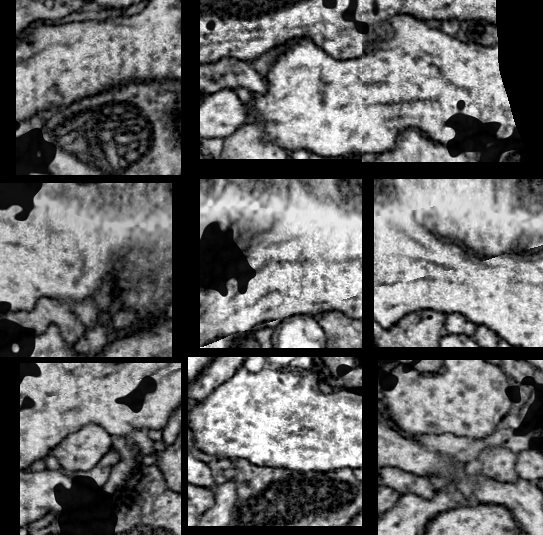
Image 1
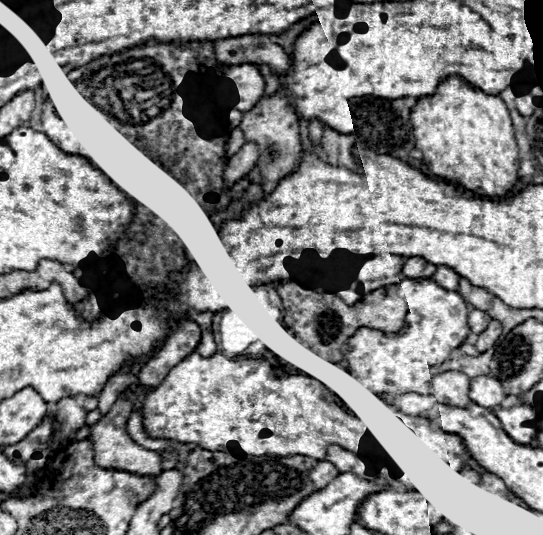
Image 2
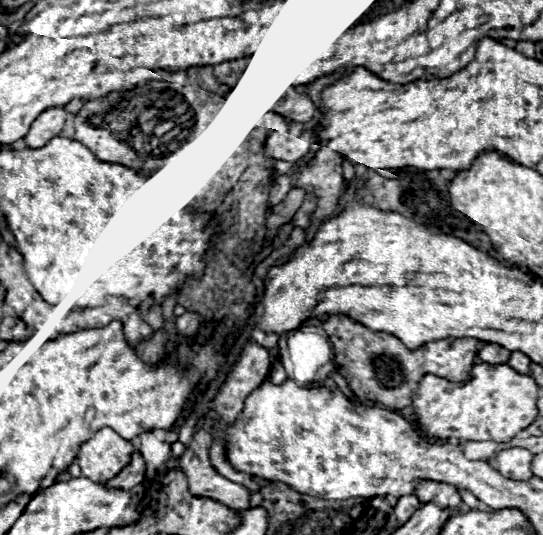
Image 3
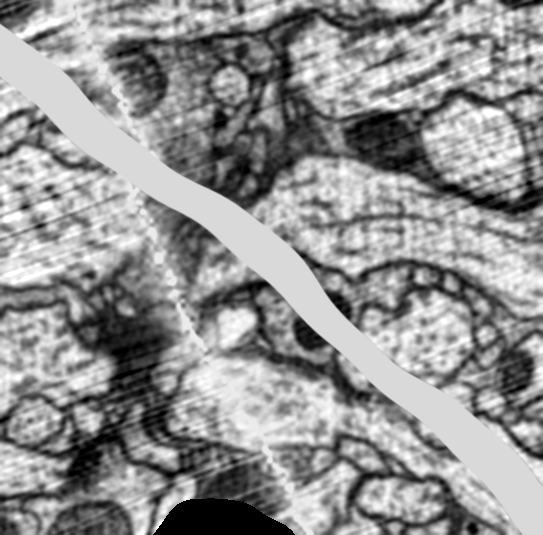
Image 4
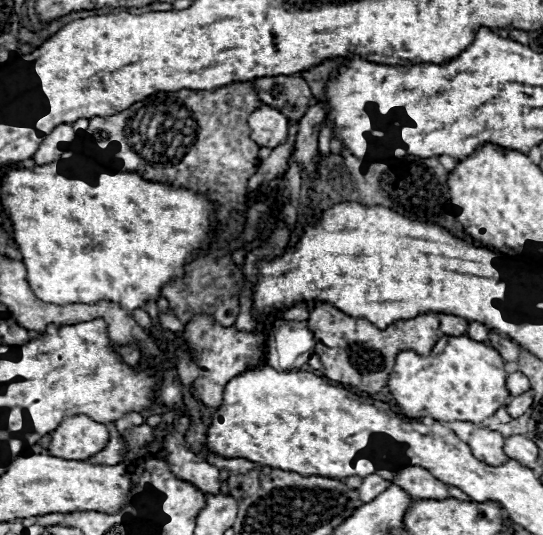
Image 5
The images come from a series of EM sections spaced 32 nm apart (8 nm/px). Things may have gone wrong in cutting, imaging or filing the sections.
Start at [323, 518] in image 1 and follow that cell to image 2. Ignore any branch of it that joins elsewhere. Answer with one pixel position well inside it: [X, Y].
[229, 499]

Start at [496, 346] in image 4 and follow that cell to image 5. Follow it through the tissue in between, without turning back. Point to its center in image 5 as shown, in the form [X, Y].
[521, 404]

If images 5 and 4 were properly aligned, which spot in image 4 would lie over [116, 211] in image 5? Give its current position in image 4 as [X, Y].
[72, 203]

